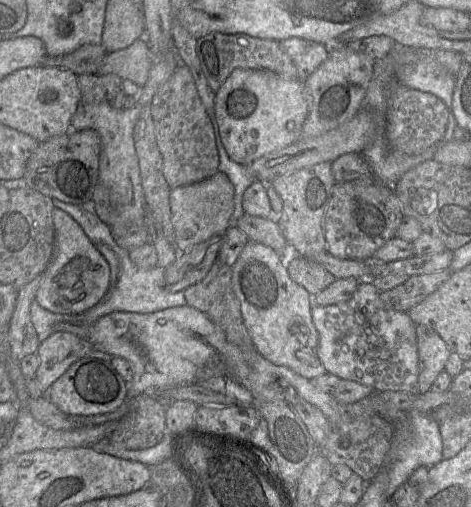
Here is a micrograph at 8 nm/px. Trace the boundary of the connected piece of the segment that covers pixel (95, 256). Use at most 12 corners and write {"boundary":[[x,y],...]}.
{"boundary":[[54,208],[54,251],[35,295],[80,315],[111,289],[110,266]]}

